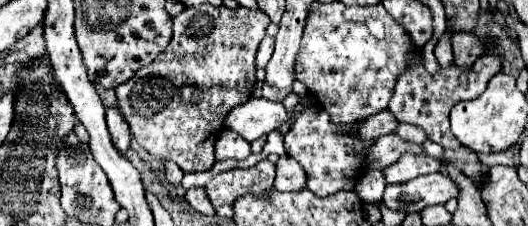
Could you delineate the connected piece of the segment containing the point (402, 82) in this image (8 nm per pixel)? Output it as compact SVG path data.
M481 55L473 63L471 71L467 71L467 73L459 71L455 65L451 65L449 69L439 69L439 73L435 73L435 75L427 73L421 65L413 67L413 69L407 69L397 79L395 93L393 93L393 99L389 103L389 109L393 111L393 115L401 123L413 123L413 125L423 127L431 141L435 141L435 143L443 145L445 149L453 151L453 149L459 147L459 141L449 131L449 113L451 113L451 109L461 101L477 99L485 91L489 79L499 69L501 69L501 59L495 57L495 55Z

